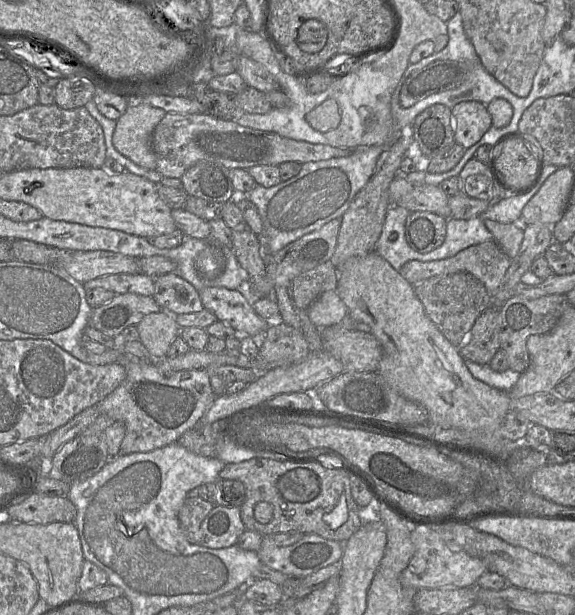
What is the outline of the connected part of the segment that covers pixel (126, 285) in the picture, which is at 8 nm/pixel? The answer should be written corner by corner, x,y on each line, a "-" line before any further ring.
117,273
97,277
84,283
86,290
100,288
112,291
116,295
124,293
135,293
142,296
153,296
155,277
142,273
126,274

